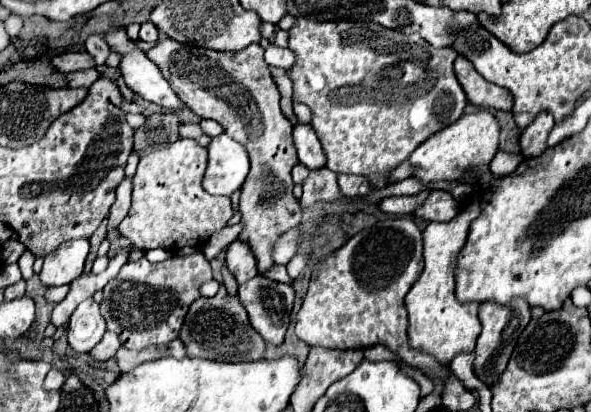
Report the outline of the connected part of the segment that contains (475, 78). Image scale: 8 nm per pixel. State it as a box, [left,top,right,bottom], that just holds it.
[454,55,514,111]

